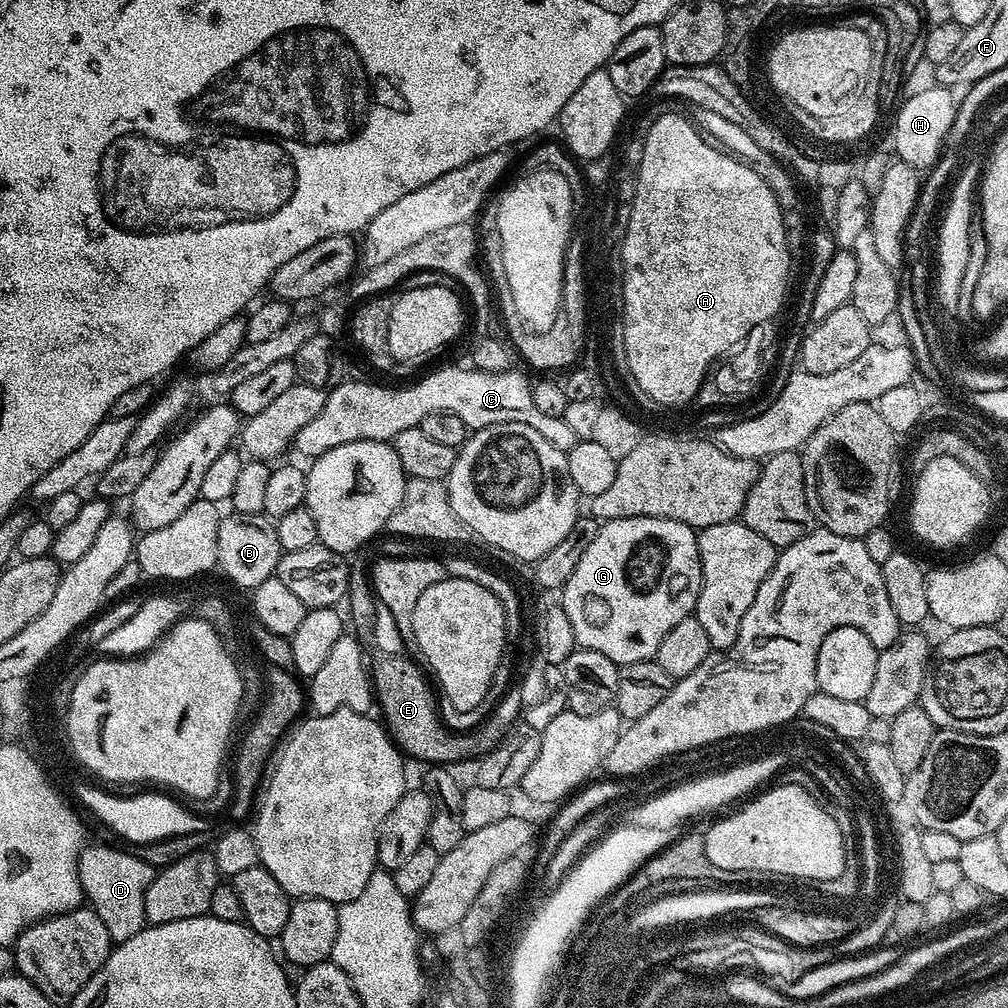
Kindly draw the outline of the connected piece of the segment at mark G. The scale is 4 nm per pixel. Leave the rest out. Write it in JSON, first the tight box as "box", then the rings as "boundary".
{"box":[562,516,702,666],"boundary":[[[635,516],[634,518],[614,518],[603,521],[594,534],[594,542],[586,546],[582,558],[578,558],[578,566],[574,566],[574,574],[564,584],[562,589],[562,607],[566,610],[566,618],[570,618],[570,626],[574,626],[574,638],[581,648],[598,650],[598,654],[606,654],[618,666],[642,662],[655,657],[658,646],[662,646],[662,638],[682,622],[682,618],[693,615],[698,602],[698,594],[702,586],[702,566],[700,565],[700,555],[698,554],[698,542],[696,541],[697,529],[686,526],[686,522],[678,522],[670,518],[650,518],[649,516]]]}

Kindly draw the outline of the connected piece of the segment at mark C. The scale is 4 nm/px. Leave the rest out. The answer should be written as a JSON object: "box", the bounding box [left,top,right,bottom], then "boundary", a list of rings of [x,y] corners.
{"box":[294,368,577,458],"boundary":[[[440,368],[405,388],[383,388],[376,382],[356,382],[345,379],[325,395],[322,411],[302,430],[294,445],[307,458],[326,454],[334,446],[359,440],[386,440],[391,442],[402,430],[418,428],[426,414],[449,412],[458,414],[470,430],[485,428],[502,422],[522,422],[534,426],[542,438],[548,438],[558,450],[568,453],[577,437],[562,416],[542,414],[534,406],[532,384],[519,370],[487,372],[481,368]]]}

